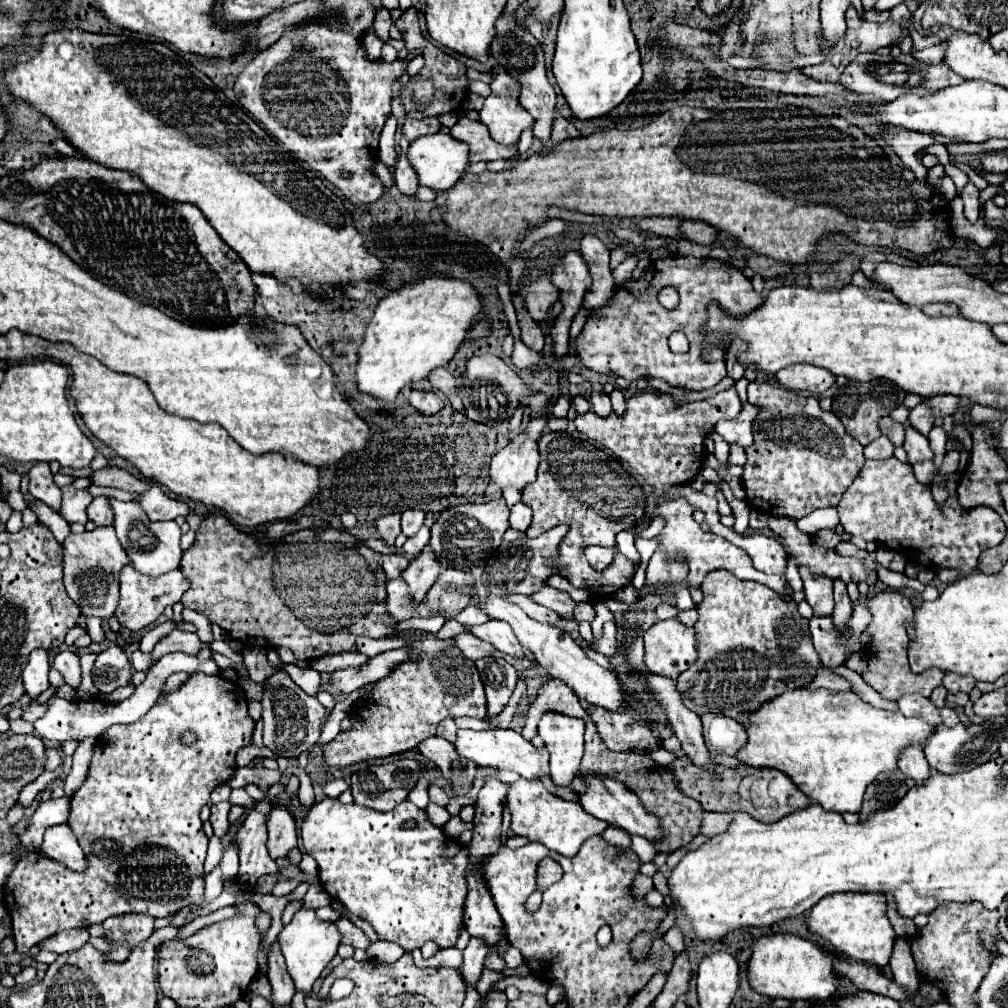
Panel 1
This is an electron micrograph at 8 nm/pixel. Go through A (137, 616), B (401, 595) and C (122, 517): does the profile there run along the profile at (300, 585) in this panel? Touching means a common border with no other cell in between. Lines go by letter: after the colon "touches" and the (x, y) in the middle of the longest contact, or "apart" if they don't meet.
A: touches (187, 579)
B: touches (385, 603)
C: touches (180, 559)

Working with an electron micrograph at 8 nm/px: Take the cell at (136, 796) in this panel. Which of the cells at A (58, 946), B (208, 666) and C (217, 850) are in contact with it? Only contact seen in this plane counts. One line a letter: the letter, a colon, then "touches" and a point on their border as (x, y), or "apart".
A: touches (61, 931)
B: touches (132, 721)
C: touches (205, 856)

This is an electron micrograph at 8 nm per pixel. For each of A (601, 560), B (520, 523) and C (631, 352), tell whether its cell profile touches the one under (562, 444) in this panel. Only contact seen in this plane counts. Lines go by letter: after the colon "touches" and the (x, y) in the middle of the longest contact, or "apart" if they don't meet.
A: touches (591, 565)
B: touches (531, 511)
C: apart

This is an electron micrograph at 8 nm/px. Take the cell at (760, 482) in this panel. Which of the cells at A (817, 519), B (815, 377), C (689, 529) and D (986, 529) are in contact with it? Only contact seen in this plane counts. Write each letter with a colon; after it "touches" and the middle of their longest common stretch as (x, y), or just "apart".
A: touches (815, 510)
B: touches (795, 390)
C: apart
D: touches (851, 482)

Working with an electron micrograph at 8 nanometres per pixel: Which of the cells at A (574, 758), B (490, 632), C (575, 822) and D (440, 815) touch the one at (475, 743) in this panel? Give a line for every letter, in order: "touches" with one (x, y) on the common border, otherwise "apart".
A: touches (548, 761)
B: apart
C: touches (530, 778)
D: apart

